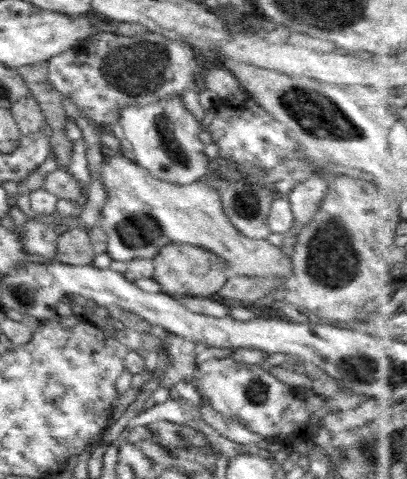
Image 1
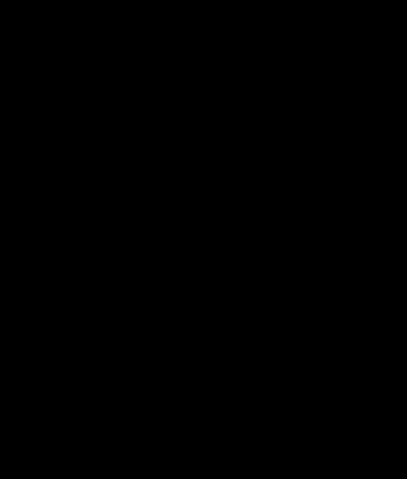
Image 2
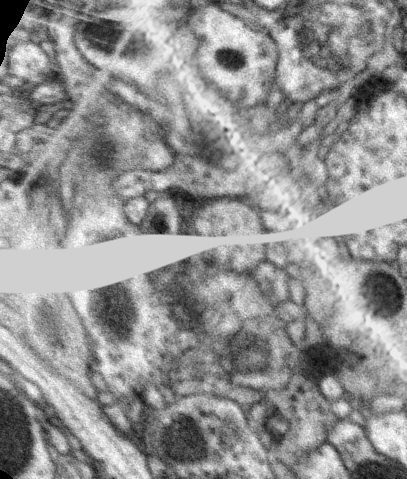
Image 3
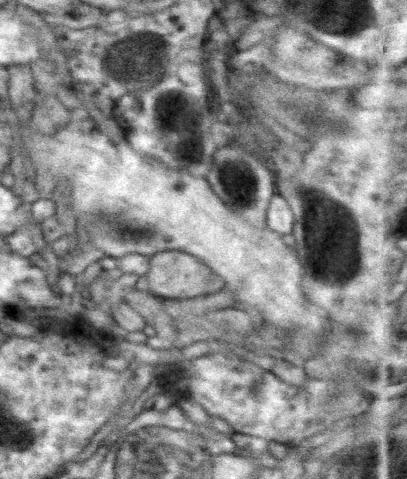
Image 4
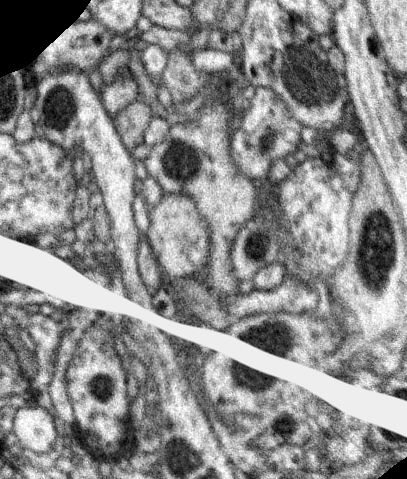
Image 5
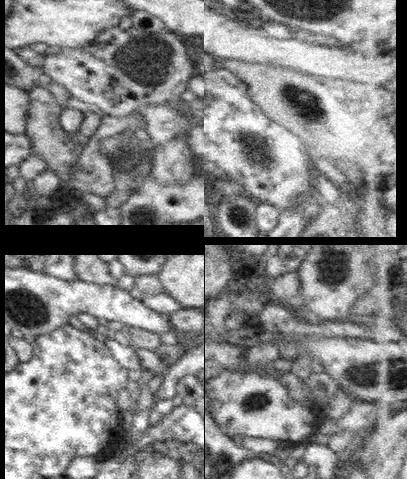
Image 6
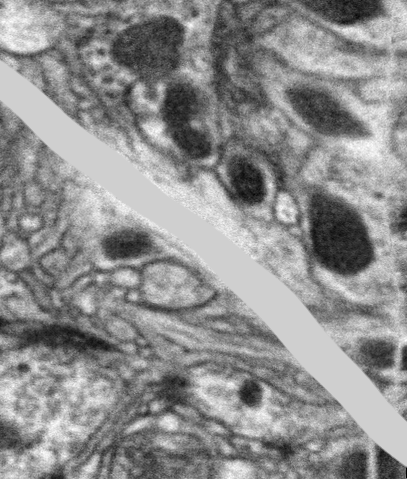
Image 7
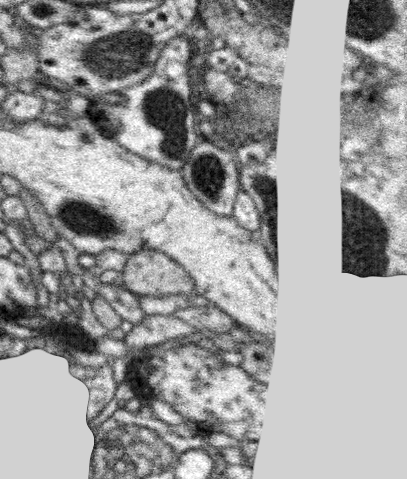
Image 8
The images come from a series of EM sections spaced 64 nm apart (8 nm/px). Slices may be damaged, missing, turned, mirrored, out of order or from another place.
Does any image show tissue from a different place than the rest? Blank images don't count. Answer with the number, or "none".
none

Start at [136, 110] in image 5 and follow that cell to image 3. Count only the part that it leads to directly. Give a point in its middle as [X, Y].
[319, 299]

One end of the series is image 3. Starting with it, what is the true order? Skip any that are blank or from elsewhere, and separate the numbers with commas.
3, 6, 5, 1, 7, 4, 8

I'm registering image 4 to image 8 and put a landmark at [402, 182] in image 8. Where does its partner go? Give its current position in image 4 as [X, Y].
[378, 180]

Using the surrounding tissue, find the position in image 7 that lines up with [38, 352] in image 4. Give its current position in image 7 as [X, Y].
[29, 362]

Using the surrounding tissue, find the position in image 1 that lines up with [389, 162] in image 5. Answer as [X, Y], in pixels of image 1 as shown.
[254, 53]

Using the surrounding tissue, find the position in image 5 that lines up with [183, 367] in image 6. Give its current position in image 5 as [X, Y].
[101, 275]

